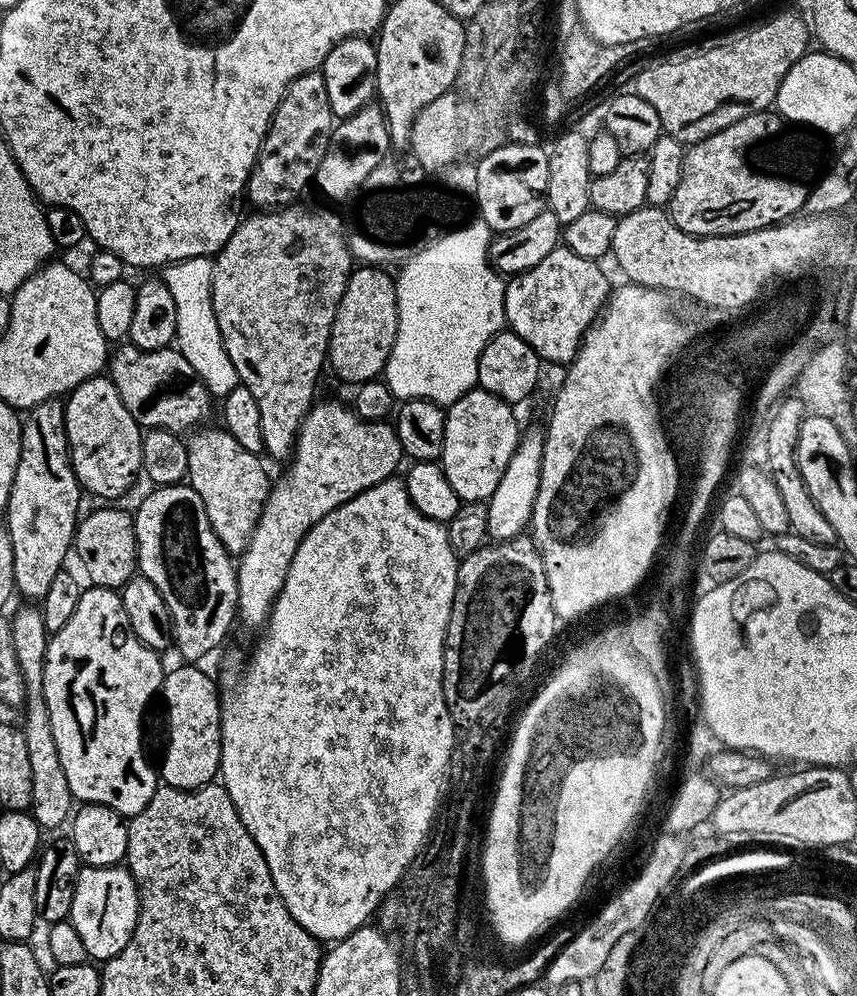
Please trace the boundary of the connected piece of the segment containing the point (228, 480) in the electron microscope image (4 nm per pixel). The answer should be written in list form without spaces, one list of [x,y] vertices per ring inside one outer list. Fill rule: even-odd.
[[[201,427],[187,437],[186,480],[198,498],[202,498],[202,506],[206,506],[206,518],[210,518],[210,526],[214,526],[214,534],[218,534],[224,549],[230,554],[239,554],[244,551],[262,514],[270,479],[257,453],[244,449],[223,427],[208,427]]]

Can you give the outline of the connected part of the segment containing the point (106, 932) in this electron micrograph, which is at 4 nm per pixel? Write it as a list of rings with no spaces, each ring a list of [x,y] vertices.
[[[81,867],[76,879],[70,919],[74,930],[78,930],[82,938],[82,946],[86,946],[93,961],[109,960],[123,950],[126,942],[130,942],[130,934],[134,934],[139,913],[140,899],[136,893],[136,883],[132,881],[127,867]]]

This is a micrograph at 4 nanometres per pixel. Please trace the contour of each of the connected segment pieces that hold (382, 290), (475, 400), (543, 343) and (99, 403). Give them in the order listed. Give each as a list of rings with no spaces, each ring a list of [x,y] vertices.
[[[380,266],[353,267],[350,278],[346,282],[346,290],[342,294],[342,302],[338,302],[338,314],[334,314],[334,326],[328,339],[327,367],[340,380],[349,386],[365,384],[367,380],[375,380],[383,373],[386,362],[394,350],[394,342],[398,334],[398,298],[393,273],[383,272]]]
[[[479,386],[447,405],[444,413],[446,442],[442,442],[442,454],[438,461],[446,474],[446,482],[454,486],[461,502],[483,500],[487,502],[498,490],[506,466],[515,454],[522,435],[522,428],[516,425],[513,405],[502,398],[482,390]]]
[[[563,246],[550,250],[538,266],[534,266],[525,272],[517,272],[504,285],[504,318],[507,327],[522,342],[530,342],[534,350],[540,355],[541,361],[567,366],[571,364],[580,345],[584,343],[584,336],[589,328],[596,323],[605,304],[608,303],[610,287],[608,288],[608,276],[600,269],[601,265],[594,260],[587,260],[578,254],[574,254]]]
[[[104,374],[91,376],[86,382],[82,382],[71,392],[67,393],[64,400],[64,421],[66,422],[66,438],[68,439],[68,453],[74,474],[78,478],[81,489],[92,496],[101,496],[101,501],[116,502],[119,496],[128,492],[128,487],[136,480],[141,471],[142,429],[136,419],[122,406],[122,398],[118,398],[118,390],[114,382]]]

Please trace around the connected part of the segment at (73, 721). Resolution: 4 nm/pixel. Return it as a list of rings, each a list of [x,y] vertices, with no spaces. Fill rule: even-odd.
[[[85,587],[70,622],[62,630],[51,633],[45,651],[46,708],[58,756],[77,801],[110,806],[110,810],[125,818],[137,816],[142,806],[150,802],[158,787],[158,774],[148,765],[140,746],[140,722],[144,707],[155,692],[157,695],[161,691],[164,682],[166,668],[160,665],[160,659],[161,653],[146,647],[138,634],[134,634],[120,592],[110,588]]]

